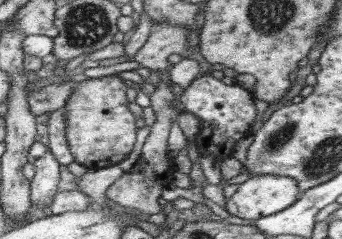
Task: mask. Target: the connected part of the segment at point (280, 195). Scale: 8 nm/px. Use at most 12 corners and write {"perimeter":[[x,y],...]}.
{"perimeter":[[254,175],[228,198],[234,217],[257,220],[287,209],[296,179]]}

